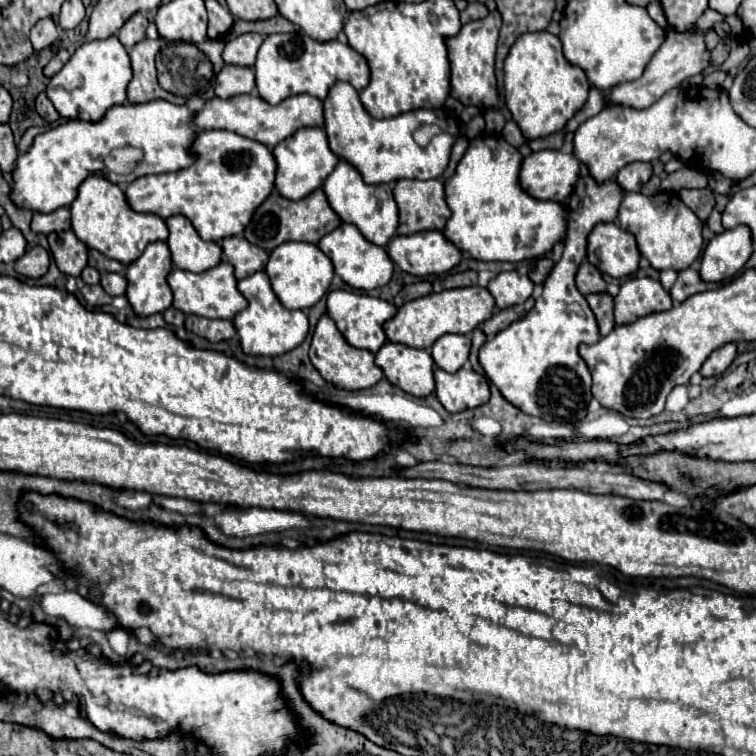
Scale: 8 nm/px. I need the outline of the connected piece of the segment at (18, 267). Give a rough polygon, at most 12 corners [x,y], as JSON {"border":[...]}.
{"border":[[34,246],[14,262],[26,278],[48,272],[50,254]]}

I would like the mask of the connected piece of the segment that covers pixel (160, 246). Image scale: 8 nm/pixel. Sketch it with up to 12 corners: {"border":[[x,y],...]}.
{"border":[[166,242],[128,266],[126,298],[138,316],[172,306]]}

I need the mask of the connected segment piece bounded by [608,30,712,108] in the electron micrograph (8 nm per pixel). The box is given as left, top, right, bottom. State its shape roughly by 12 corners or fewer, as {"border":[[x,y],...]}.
{"border":[[668,32],[638,80],[608,104],[646,108],[712,66],[698,32]]}

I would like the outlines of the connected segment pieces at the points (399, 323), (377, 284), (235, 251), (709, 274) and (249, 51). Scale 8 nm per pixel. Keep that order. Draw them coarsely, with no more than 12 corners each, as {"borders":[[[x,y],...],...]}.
{"borders":[[[488,288],[406,302],[384,324],[390,342],[430,350],[492,318]],[[354,224],[318,246],[356,290],[382,288],[394,262]],[[240,236],[222,240],[226,260],[242,280],[262,272],[268,252]],[[748,226],[716,234],[702,254],[702,280],[736,276],[752,256]],[[242,34],[226,42],[224,62],[254,66],[264,38]]]}

